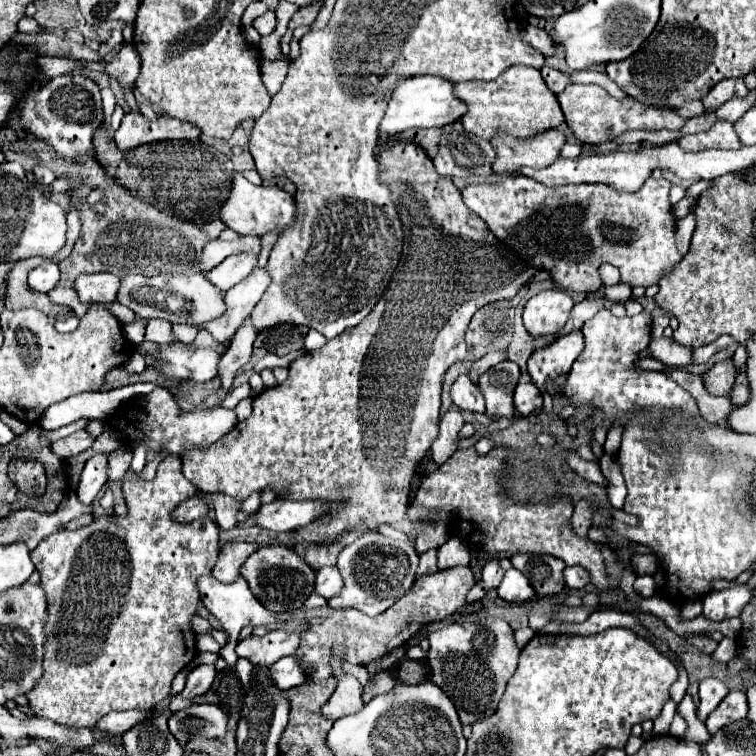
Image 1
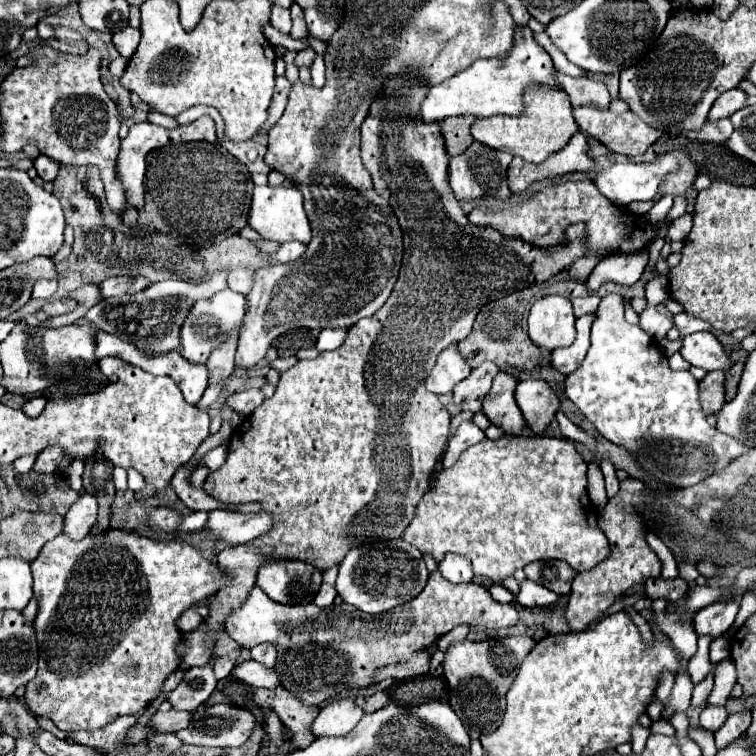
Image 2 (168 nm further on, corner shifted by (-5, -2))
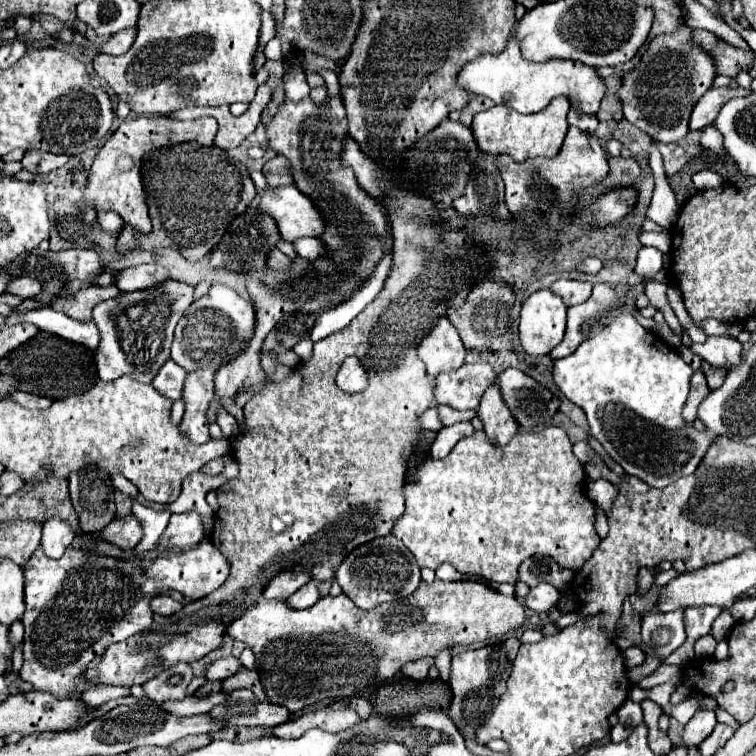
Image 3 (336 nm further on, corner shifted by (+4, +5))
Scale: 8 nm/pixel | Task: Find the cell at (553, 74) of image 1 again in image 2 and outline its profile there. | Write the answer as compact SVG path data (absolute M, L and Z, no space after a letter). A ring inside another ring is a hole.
M556 71L556 81L560 89L568 93L572 105L582 105L582 103L596 103L604 107L610 105L610 93L602 81L590 77L570 77L558 71Z

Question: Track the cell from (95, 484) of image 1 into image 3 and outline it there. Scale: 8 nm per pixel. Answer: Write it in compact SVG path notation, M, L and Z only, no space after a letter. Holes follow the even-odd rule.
M53 518L43 524L43 536L41 536L41 548L45 556L49 558L61 558L67 546L73 542L75 532L71 526L59 518Z

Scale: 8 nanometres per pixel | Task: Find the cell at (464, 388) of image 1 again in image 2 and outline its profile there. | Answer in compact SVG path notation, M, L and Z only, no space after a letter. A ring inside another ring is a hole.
M452 345L452 349L444 349L444 353L440 353L432 373L428 375L426 381L426 389L436 393L436 395L452 395L454 387L466 379L470 375L470 367L468 363L460 357L460 351L456 345Z

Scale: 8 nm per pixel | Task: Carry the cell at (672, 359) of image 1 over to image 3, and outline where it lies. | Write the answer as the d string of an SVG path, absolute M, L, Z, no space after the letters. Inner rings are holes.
M709 336L705 344L693 344L691 350L695 354L699 354L705 362L709 362L715 368L733 370L733 368L737 368L741 364L743 346L741 346L741 342L737 342L733 338Z

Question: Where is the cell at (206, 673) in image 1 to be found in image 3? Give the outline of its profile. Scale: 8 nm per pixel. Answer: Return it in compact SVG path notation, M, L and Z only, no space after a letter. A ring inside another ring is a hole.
M175 664L173 668L157 674L149 682L143 684L143 692L147 698L155 702L165 702L165 700L181 700L185 696L187 684L191 682L193 672L189 664Z

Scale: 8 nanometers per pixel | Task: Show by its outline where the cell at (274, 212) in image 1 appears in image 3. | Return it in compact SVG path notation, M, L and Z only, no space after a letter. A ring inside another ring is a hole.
M293 184L267 188L259 208L275 218L279 232L287 242L305 236L321 236L325 230L325 220L319 208L313 206L311 198L301 194Z

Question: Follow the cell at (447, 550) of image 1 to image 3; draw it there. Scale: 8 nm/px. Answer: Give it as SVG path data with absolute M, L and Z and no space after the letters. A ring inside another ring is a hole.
M439 566L439 570L437 570L437 578L439 580L445 580L445 582L453 582L453 580L461 580L463 576L453 568L453 566Z

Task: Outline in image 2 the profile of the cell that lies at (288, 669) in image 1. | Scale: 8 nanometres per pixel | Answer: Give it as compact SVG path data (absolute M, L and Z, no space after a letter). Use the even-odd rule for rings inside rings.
M244 661L244 663L236 665L232 675L250 687L276 689L280 685L280 675L274 669L268 669L266 665L256 663L256 661Z

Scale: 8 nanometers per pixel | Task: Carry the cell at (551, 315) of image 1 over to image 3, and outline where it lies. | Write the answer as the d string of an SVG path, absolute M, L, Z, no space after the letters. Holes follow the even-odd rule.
M551 290L533 292L521 308L519 340L527 354L545 356L561 340L565 332L567 306Z

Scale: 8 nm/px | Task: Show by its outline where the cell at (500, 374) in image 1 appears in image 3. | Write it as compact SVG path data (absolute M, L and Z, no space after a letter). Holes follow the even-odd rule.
M493 384L487 388L477 408L477 416L483 422L483 432L487 434L489 442L495 446L505 446L519 430L515 418L501 400L503 398L499 394L499 388Z

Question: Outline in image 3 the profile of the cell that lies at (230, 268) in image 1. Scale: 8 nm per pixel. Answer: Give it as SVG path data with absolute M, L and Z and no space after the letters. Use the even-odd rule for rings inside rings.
M167 280L153 290L125 292L119 298L101 302L93 310L93 320L99 328L101 342L95 350L97 374L101 380L111 382L129 374L137 382L151 384L159 368L169 360L173 330L187 306L193 302L193 286Z

